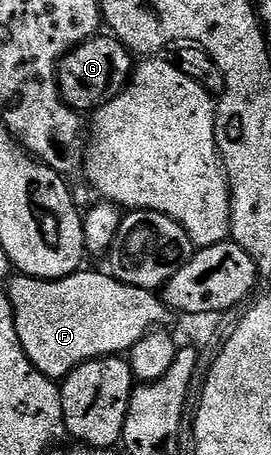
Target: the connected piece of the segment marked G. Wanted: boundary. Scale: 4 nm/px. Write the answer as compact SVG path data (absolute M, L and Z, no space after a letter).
M110 34L91 36L83 44L77 44L58 63L58 90L63 101L79 114L90 114L101 108L109 100L116 98L116 94L120 94L130 81L132 68L131 65L126 65L130 59L130 49Z

